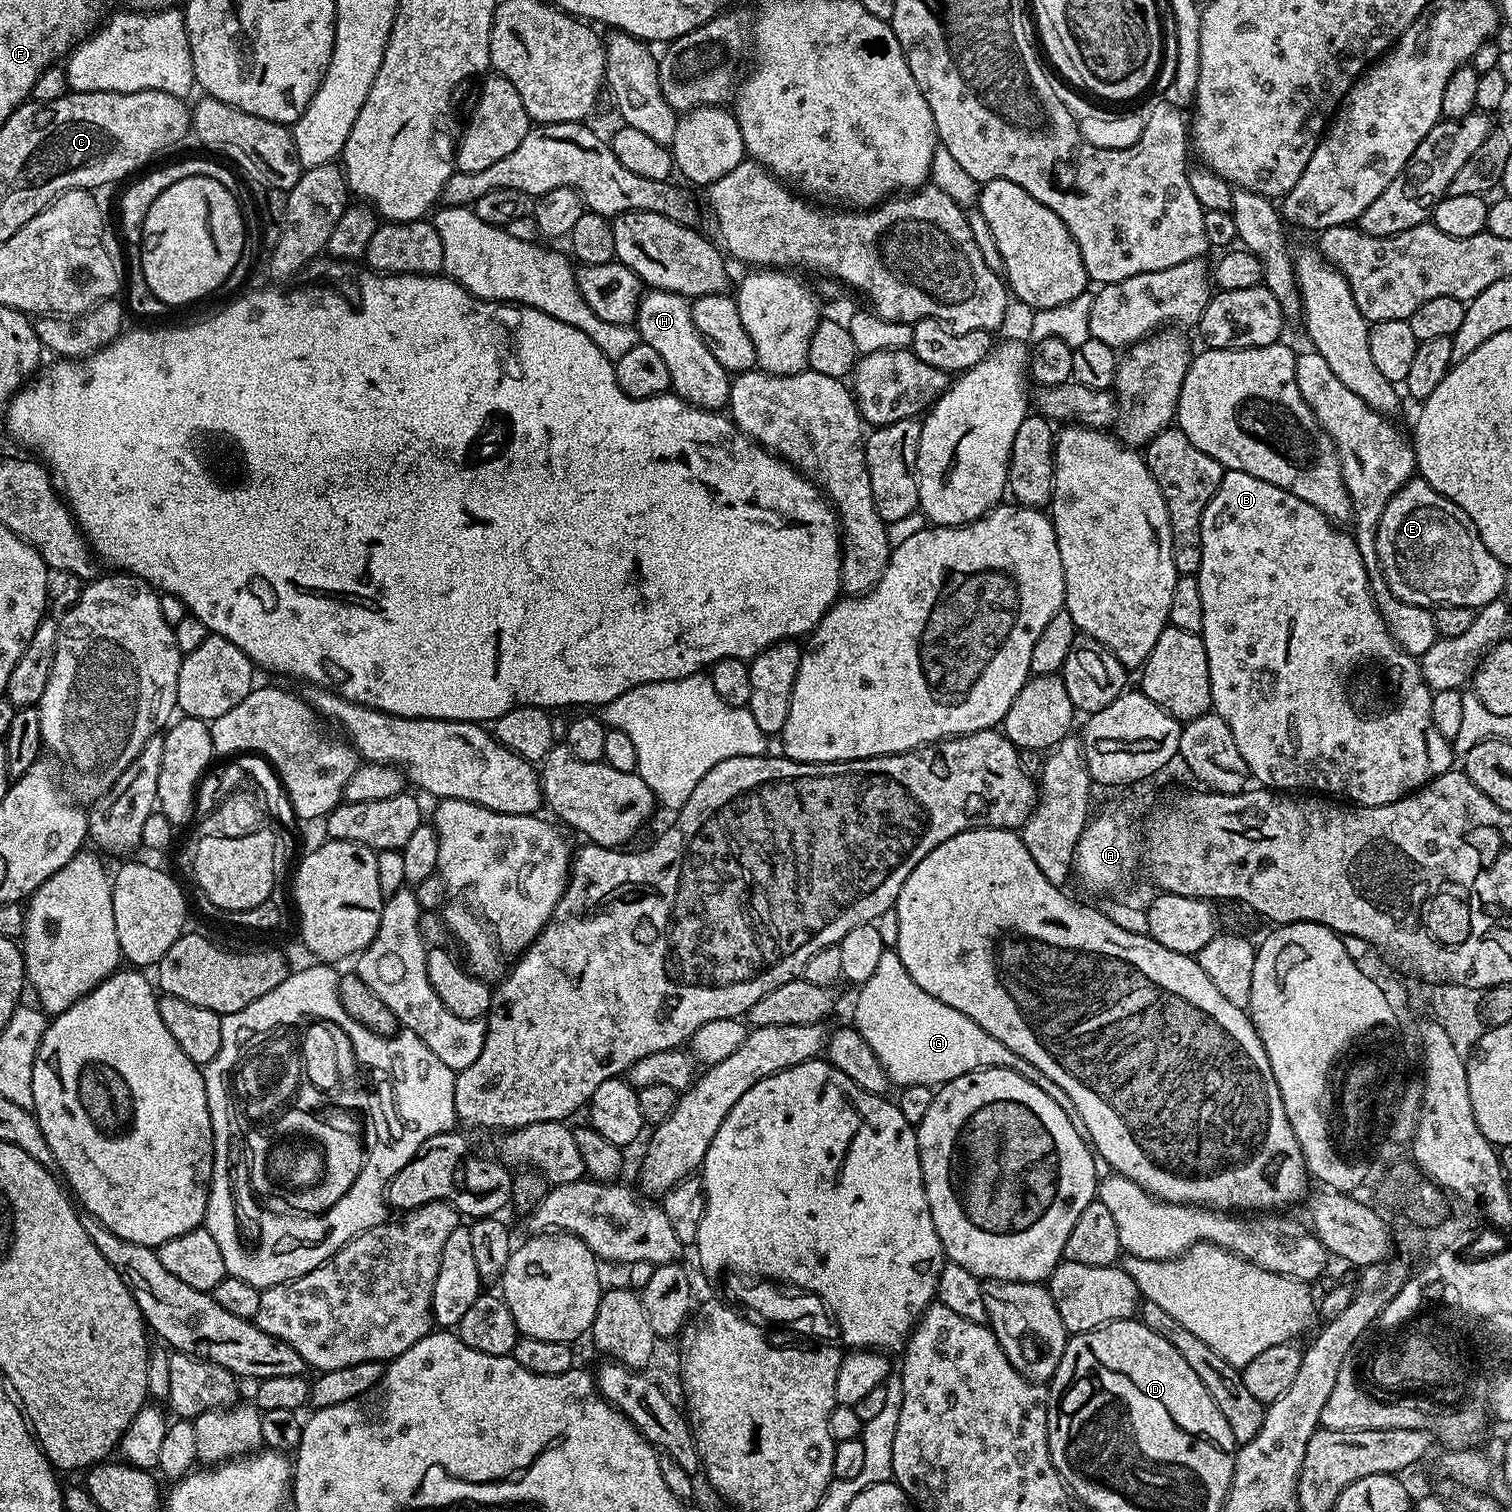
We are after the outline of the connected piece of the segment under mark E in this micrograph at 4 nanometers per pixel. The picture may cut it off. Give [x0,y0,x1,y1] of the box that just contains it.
[1378,478,1506,610]

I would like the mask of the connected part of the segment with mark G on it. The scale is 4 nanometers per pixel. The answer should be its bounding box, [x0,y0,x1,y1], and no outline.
[854,950,1087,1137]

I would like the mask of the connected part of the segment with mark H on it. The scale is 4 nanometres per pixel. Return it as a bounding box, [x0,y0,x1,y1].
[634,291,732,410]

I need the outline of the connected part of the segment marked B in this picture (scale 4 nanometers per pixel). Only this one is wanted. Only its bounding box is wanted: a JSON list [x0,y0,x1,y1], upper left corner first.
[1198,471,1453,808]

